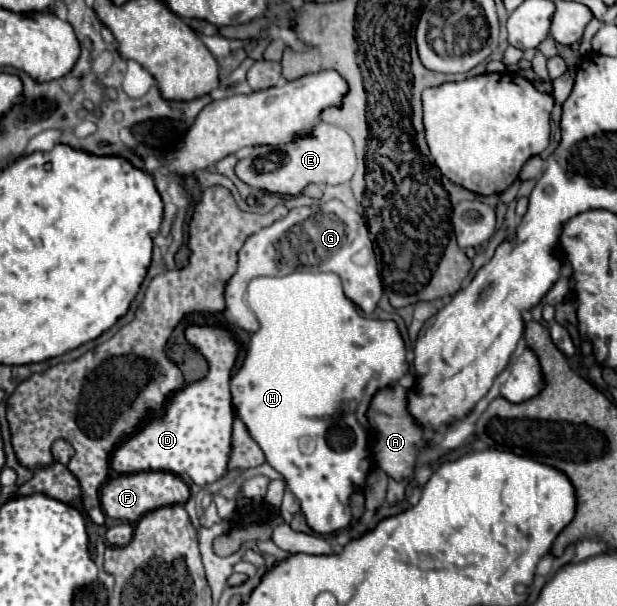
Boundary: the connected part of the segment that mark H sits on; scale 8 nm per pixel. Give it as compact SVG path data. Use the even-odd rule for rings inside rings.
M294 272L282 278L254 278L248 286L248 304L254 310L260 328L250 336L248 340L248 348L246 348L246 358L242 362L242 366L236 370L236 374L230 380L230 394L232 394L232 408L234 408L234 416L240 418L244 422L244 426L248 428L250 436L254 438L254 442L262 448L266 462L278 470L282 474L282 478L286 480L288 488L294 492L294 496L300 500L300 508L308 520L308 526L314 532L336 532L342 530L350 524L350 494L354 490L360 490L366 474L370 472L372 460L370 450L368 450L368 422L366 422L366 408L370 404L370 398L376 390L390 386L392 382L396 382L398 378L402 378L404 374L408 374L408 362L406 362L406 348L404 348L404 340L398 332L398 326L394 322L384 322L384 320L368 320L364 316L360 316L360 312L356 312L356 306L344 296L342 292L342 284L340 278L336 274L326 274L326 272Z

